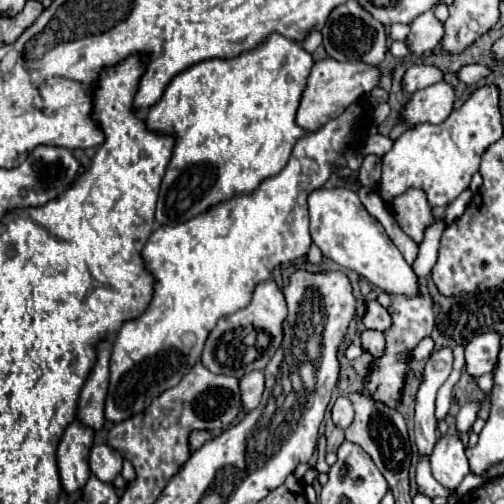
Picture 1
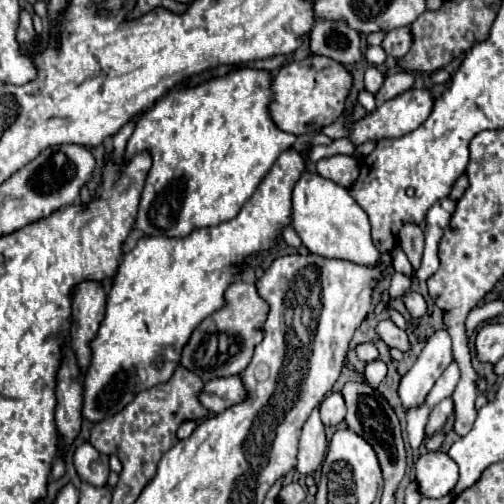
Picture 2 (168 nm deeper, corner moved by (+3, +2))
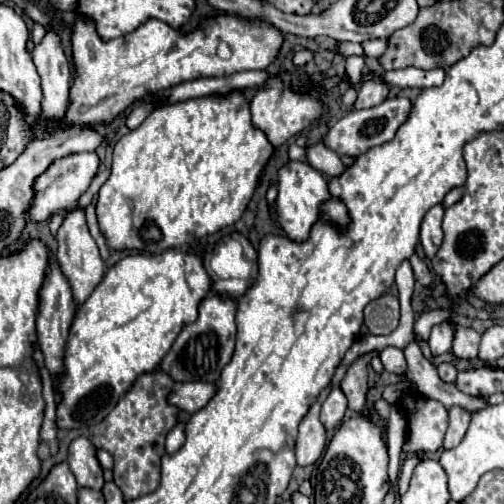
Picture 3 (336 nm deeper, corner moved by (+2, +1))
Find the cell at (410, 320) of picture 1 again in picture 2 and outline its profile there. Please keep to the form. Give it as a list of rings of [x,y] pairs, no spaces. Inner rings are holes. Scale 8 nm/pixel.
[[[418,292],[406,294],[404,296],[404,304],[406,304],[406,308],[408,308],[412,318],[420,318],[420,316],[426,314],[426,302],[424,302],[424,298]]]

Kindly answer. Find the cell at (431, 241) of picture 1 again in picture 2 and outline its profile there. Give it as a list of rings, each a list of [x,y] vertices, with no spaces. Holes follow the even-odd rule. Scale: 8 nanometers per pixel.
[[[394,274],[394,276],[392,276],[392,284],[390,284],[390,288],[388,288],[390,300],[402,298],[408,290],[410,290],[410,278],[406,278],[404,274]]]

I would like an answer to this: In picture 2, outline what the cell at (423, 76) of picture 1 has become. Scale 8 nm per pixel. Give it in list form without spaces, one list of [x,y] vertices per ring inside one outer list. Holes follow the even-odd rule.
[[[396,72],[396,74],[390,74],[386,76],[384,84],[380,86],[380,90],[376,92],[376,100],[392,100],[396,98],[398,94],[406,92],[410,86],[412,86],[414,78],[406,72]]]

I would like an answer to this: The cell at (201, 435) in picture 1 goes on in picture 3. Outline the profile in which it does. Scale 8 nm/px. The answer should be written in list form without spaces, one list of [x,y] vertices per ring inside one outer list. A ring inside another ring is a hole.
[[[177,423],[167,435],[167,453],[175,453],[183,445],[183,435],[185,435],[185,423]]]

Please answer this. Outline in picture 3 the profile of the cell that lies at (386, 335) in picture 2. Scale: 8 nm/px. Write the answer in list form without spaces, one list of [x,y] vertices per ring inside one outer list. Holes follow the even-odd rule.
[[[411,341],[405,349],[405,359],[407,359],[407,377],[411,381],[417,383],[419,387],[419,395],[423,397],[431,397],[431,399],[437,399],[441,401],[447,409],[453,407],[453,405],[459,405],[471,413],[483,409],[487,403],[483,397],[473,397],[473,395],[465,395],[461,393],[455,385],[449,385],[449,383],[443,383],[437,375],[437,367],[423,357],[419,345],[415,341]]]

